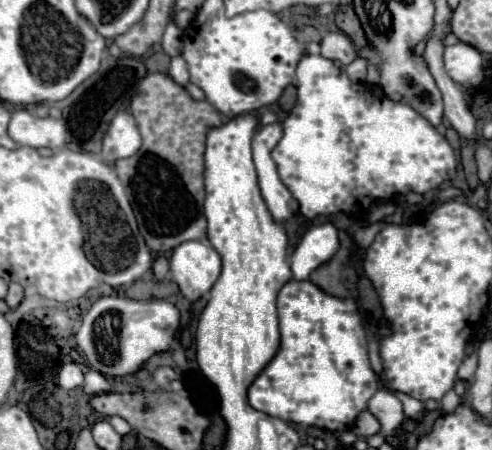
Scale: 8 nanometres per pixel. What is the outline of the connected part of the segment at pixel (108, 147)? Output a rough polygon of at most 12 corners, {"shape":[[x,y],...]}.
{"shape":[[121,110],[103,136],[101,158],[113,164],[137,154],[135,118]]}

